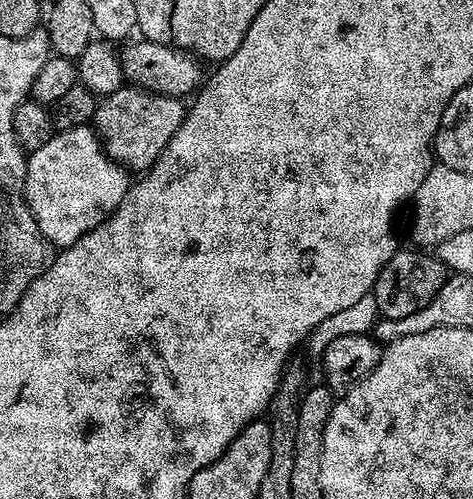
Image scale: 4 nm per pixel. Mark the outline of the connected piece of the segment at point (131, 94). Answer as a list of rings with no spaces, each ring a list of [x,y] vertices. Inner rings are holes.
[[[123,85],[116,89],[116,93],[105,96],[97,104],[92,126],[102,140],[102,150],[109,159],[114,159],[131,172],[145,173],[154,164],[156,157],[160,157],[164,145],[172,141],[186,112],[187,108],[181,99],[151,95],[142,87]]]

